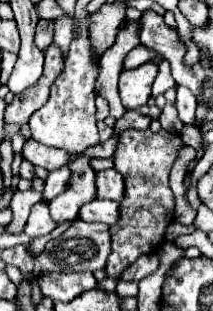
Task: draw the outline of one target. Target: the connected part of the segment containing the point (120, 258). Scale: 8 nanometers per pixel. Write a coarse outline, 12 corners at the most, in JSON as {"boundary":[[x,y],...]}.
{"boundary":[[128,129],[112,155],[126,177],[106,275],[152,253],[174,219],[178,133]]}

